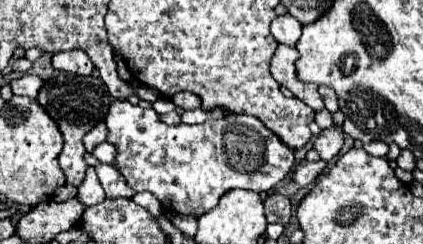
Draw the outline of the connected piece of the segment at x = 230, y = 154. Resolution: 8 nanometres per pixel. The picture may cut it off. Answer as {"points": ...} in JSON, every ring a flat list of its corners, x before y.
{"points":[[114,101,110,105,106,125,110,129,108,143,118,149,116,165,124,175,128,187,134,191,150,191,158,197,162,207,172,213,202,217,214,209,224,193,230,189,248,189,248,191,270,191,276,187,292,169,294,153,280,139,264,127,262,121,250,115,226,115,216,121,204,121,200,125,166,125,158,119,154,109,142,109,128,101]]}

